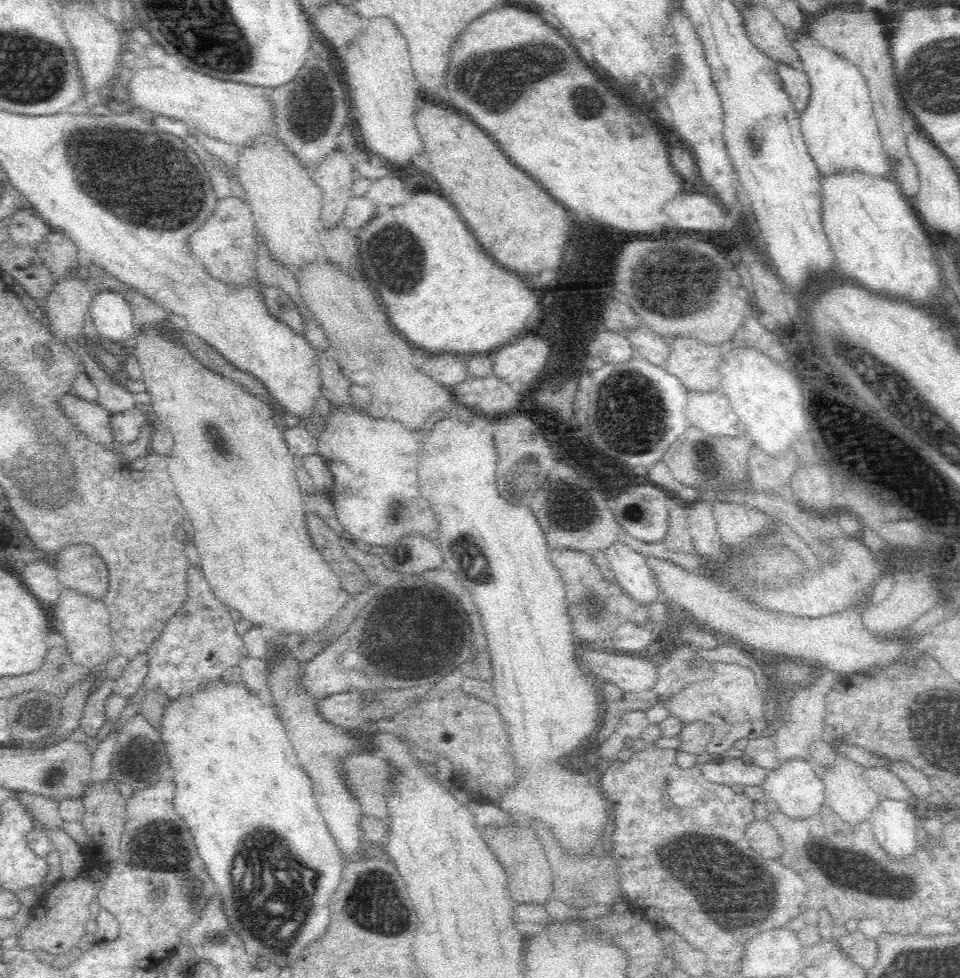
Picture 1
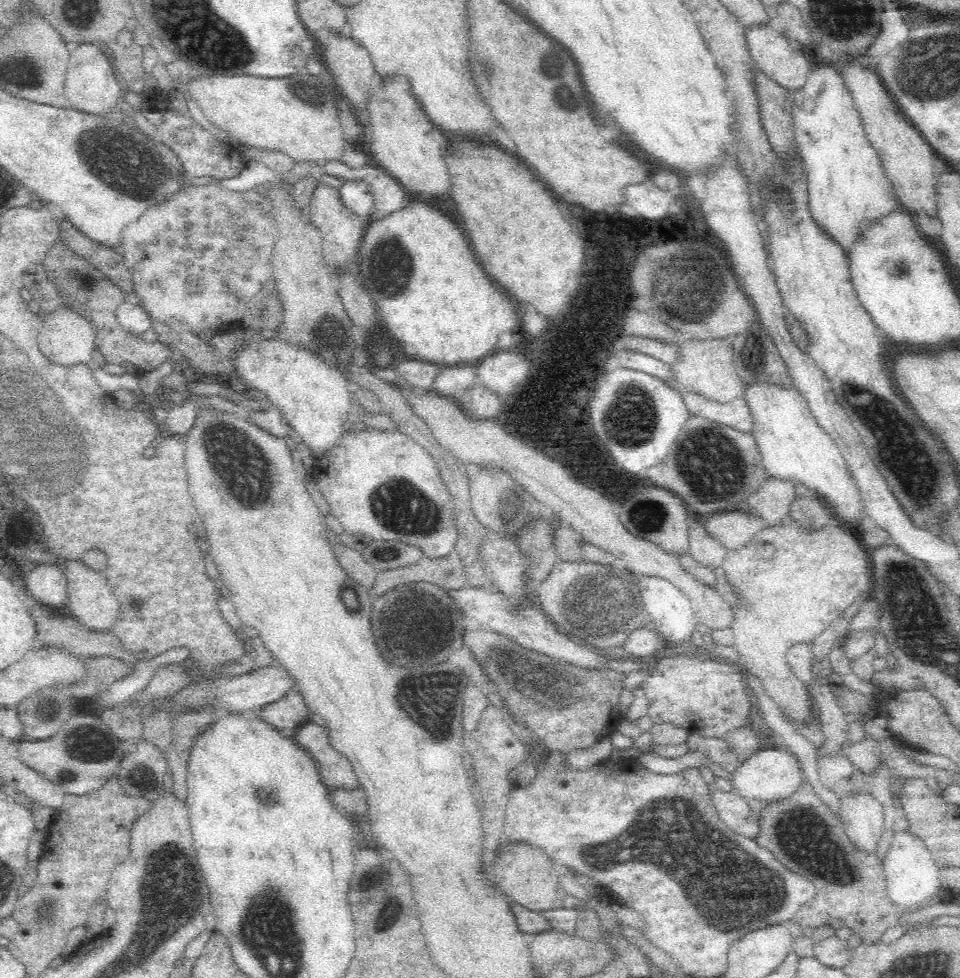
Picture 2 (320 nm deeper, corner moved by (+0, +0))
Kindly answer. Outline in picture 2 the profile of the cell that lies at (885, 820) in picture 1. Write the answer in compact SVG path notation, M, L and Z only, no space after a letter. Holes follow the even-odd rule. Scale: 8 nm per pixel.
M896 832L894 838L890 840L890 848L882 860L884 872L888 878L888 896L900 904L900 906L912 906L916 902L922 902L924 898L932 896L936 888L940 886L938 880L938 868L926 850L924 842L910 832Z

